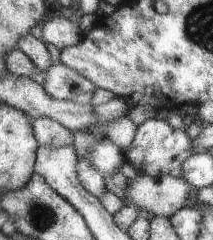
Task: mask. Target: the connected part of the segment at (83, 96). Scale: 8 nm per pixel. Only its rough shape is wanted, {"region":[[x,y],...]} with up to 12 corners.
{"region":[[61,61],[46,71],[44,91],[88,105],[97,87]]}

